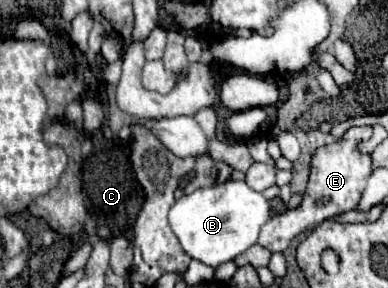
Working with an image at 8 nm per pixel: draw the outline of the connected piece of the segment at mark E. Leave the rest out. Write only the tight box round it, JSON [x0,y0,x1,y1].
[258,127,372,253]

